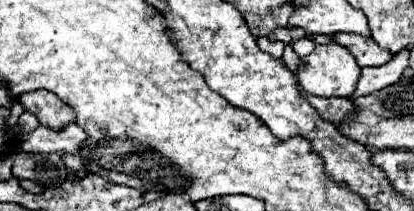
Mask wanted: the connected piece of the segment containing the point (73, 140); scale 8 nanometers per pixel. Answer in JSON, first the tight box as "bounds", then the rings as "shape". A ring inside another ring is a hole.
{"bounds":[18,124,86,154],"shape":[[[40,124],[36,130],[24,134],[18,144],[26,152],[76,154],[84,140],[86,140],[86,132],[78,124],[66,124],[66,128],[62,128],[62,132],[54,132],[52,128],[46,128]]]}

